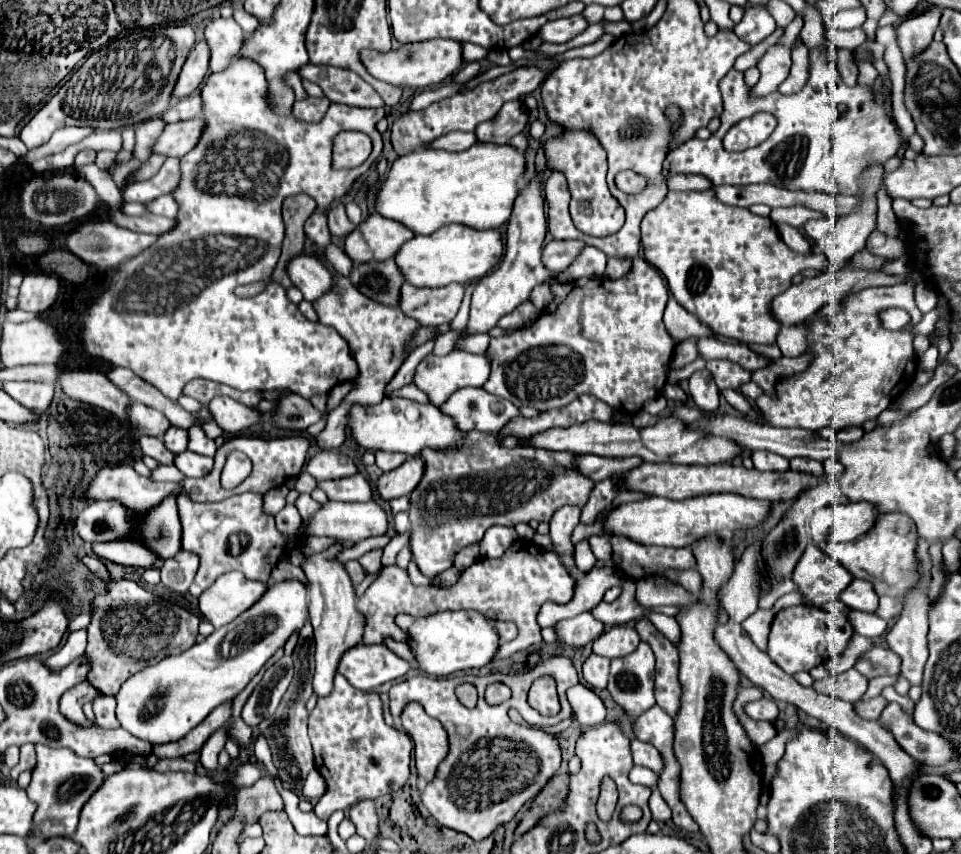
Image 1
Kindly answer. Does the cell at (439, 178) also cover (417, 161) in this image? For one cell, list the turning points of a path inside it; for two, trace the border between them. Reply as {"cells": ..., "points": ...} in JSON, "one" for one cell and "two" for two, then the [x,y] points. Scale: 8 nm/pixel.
{"cells":"one","points":[[427,175]]}

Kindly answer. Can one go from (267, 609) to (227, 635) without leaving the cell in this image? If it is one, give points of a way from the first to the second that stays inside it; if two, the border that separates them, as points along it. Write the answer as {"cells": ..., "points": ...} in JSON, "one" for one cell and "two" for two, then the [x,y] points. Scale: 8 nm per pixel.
{"cells":"one","points":[[250,622]]}

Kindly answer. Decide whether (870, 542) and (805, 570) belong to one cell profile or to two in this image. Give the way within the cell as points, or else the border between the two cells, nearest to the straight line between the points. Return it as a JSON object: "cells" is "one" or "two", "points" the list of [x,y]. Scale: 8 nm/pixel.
{"cells":"two","points":[[823,549],[834,560],[842,564],[844,568],[847,568],[852,573],[853,579]]}

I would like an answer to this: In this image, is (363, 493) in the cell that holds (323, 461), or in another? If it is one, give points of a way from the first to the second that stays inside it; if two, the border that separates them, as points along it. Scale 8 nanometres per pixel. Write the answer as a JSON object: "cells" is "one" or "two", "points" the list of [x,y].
{"cells":"two","points":[[317,481],[342,479],[346,476],[353,476],[354,474],[358,473]]}

